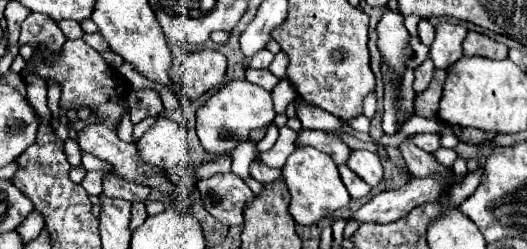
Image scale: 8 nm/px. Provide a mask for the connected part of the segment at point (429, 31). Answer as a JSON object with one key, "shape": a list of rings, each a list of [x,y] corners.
{"shape":[[[420,20],[420,24],[418,24],[418,38],[426,46],[432,44],[432,40],[434,40],[434,26],[428,20]]]}

